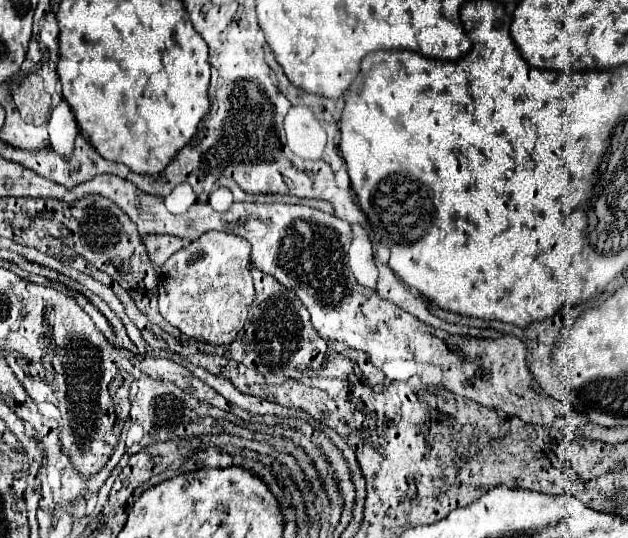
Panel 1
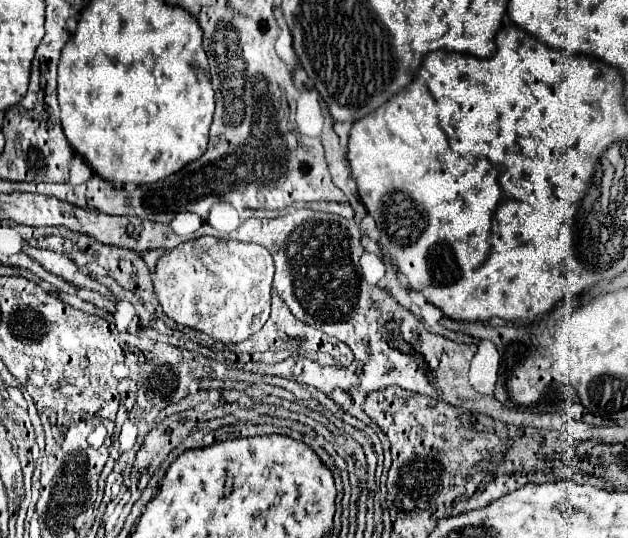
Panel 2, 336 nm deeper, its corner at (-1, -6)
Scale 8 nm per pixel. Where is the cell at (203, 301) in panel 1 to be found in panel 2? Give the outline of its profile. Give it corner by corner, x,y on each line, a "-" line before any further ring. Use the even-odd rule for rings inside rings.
201,236
197,240
179,244
157,262
153,286
163,312
171,320
183,326
197,328
225,344
237,344
253,336
269,320
271,280
273,280
273,258
263,246
249,244
249,242
219,240
213,236

